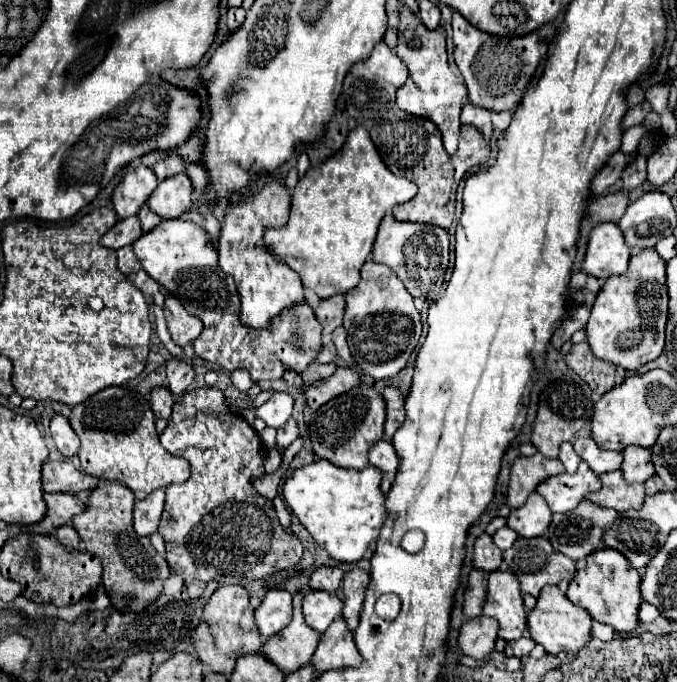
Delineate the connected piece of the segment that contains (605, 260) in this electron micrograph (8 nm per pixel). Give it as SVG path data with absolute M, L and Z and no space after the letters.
M600 223L592 229L588 237L588 249L582 261L582 271L608 279L612 275L626 273L630 259L630 249L624 245L624 235L616 223Z

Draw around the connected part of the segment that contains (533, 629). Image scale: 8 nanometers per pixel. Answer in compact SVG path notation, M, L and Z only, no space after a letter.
M546 585L540 591L536 607L532 611L528 611L526 627L532 635L532 639L536 643L540 643L550 655L578 653L592 637L592 633L590 633L592 617L588 617L588 613L584 613L584 609L572 605L572 601L568 601L566 593L562 593L556 585Z

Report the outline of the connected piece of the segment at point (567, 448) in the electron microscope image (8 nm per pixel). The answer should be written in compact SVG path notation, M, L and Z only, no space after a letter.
M562 443L562 445L560 445L560 455L558 455L558 459L562 461L566 473L574 473L574 471L578 469L578 465L580 465L580 457L576 457L576 453L574 453L574 449L572 449L572 443Z

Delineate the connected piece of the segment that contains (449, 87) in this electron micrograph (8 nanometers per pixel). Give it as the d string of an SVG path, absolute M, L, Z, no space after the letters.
M400 7L400 27L398 27L398 45L396 55L406 63L408 67L408 79L396 93L396 105L412 113L416 117L430 119L436 123L436 127L442 133L444 149L448 155L454 155L458 149L458 133L460 133L460 115L463 109L463 99L466 95L466 85L458 81L458 77L448 67L446 57L446 31L442 27L430 31L426 29L420 19Z

